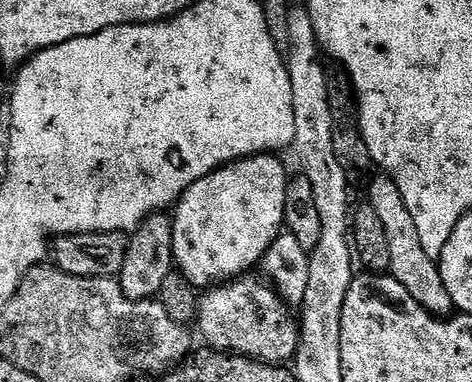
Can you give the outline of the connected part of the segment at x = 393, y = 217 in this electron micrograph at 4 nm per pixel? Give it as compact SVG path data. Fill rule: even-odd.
M386 174L376 175L370 184L369 203L373 210L377 210L377 218L381 218L381 226L385 226L385 238L389 238L389 275L397 278L397 282L401 282L401 286L405 286L405 290L417 298L426 312L450 313L453 305L449 290L445 290L437 261L429 258L429 254L425 254L425 249L421 247L417 225L413 222L413 214L409 214L409 206L405 206L405 198L401 198L401 190Z

